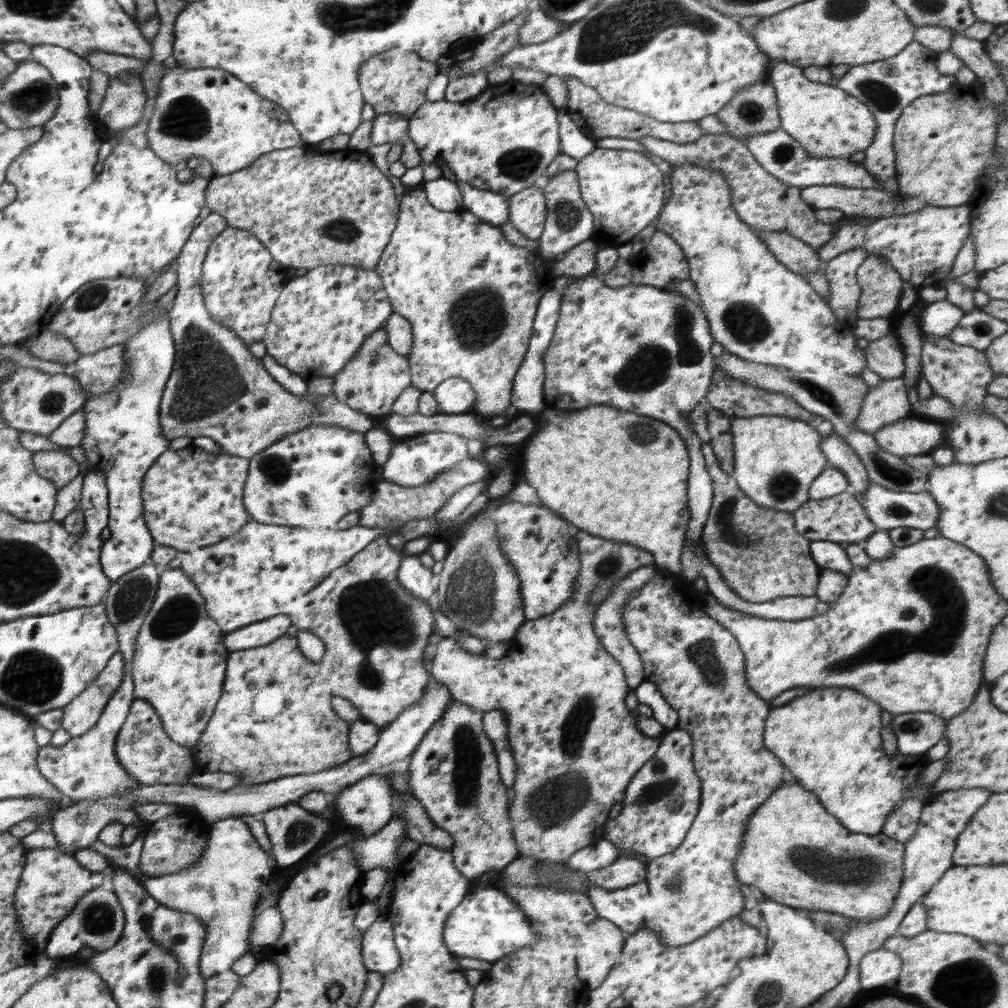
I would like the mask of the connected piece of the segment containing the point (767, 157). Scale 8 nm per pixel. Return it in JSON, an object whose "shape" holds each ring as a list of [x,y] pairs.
{"shape":[[[781,126],[772,132],[758,133],[747,138],[745,146],[753,157],[770,174],[779,178],[785,185],[799,189],[816,185],[842,185],[854,188],[880,188],[881,182],[875,180],[865,167],[853,161],[830,157],[812,157],[804,152],[796,139]]]}

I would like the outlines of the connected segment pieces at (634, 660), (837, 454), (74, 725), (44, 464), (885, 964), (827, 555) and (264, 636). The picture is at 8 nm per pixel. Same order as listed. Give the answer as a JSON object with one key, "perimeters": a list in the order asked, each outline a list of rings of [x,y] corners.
{"perimeters":[[[[653,563],[650,566],[642,567],[634,570],[630,574],[627,574],[619,583],[615,586],[613,594],[610,595],[602,604],[597,608],[595,617],[592,619],[592,626],[594,626],[594,634],[601,640],[604,648],[620,663],[620,666],[624,669],[625,678],[627,679],[627,685],[630,690],[634,690],[638,684],[645,680],[643,675],[643,664],[638,654],[638,651],[634,648],[633,644],[629,641],[626,630],[624,630],[623,608],[627,606],[629,596],[633,592],[640,590],[646,582],[650,582],[652,578],[656,576],[657,567]]],[[[837,432],[822,436],[821,449],[830,467],[840,469],[847,478],[846,491],[855,497],[862,495],[869,487],[867,470],[858,458],[857,452],[850,448]]],[[[119,652],[114,654],[94,682],[88,685],[74,701],[62,708],[61,727],[71,737],[86,734],[99,721],[107,702],[111,700],[115,690],[119,689],[126,670],[123,654]]],[[[63,450],[34,452],[34,465],[38,474],[48,477],[61,493],[62,489],[82,474],[79,462]]],[[[878,948],[865,954],[858,966],[860,986],[876,988],[886,982],[896,982],[902,977],[903,961],[891,950]]],[[[814,541],[810,544],[812,559],[821,570],[832,570],[850,575],[854,570],[845,552],[845,546],[830,541]]],[[[277,614],[261,622],[240,627],[232,633],[223,634],[223,641],[230,653],[256,648],[287,635],[287,630],[291,626],[291,617],[288,614]]]]}

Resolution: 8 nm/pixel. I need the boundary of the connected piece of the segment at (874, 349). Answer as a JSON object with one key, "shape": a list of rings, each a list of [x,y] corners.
{"shape":[[[892,333],[869,341],[864,349],[867,366],[872,372],[884,379],[893,379],[903,376],[905,371],[905,352],[897,338]]]}

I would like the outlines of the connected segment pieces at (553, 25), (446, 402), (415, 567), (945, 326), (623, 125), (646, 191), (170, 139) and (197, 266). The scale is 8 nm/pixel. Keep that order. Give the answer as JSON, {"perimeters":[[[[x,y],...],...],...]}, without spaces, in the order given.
{"perimeters":[[[[536,8],[536,10],[524,16],[524,25],[518,31],[516,46],[528,46],[528,44],[545,42],[566,31],[569,26],[564,22],[558,22],[558,20],[554,22],[554,18],[548,18],[548,15]]],[[[460,377],[447,378],[433,390],[440,412],[460,414],[474,409],[476,395],[471,384]]],[[[408,555],[400,568],[398,568],[396,576],[398,584],[405,588],[412,596],[428,600],[436,590],[436,585],[432,580],[437,579],[431,569],[422,566],[419,555]]],[[[944,299],[927,303],[917,316],[917,321],[924,337],[947,338],[964,315],[959,306]]],[[[562,76],[561,81],[566,85],[568,116],[576,123],[576,126],[593,141],[608,137],[629,138],[640,140],[646,136],[668,140],[676,145],[686,145],[696,142],[705,135],[700,128],[699,121],[691,120],[686,123],[673,123],[656,120],[641,112],[627,108],[617,107],[606,102],[592,87],[584,86],[580,80],[572,76]]],[[[596,147],[576,165],[575,171],[582,200],[594,219],[594,228],[588,239],[598,248],[617,248],[632,240],[660,214],[666,192],[663,173],[644,154]]],[[[169,63],[158,92],[146,143],[164,162],[176,165],[201,157],[211,162],[214,176],[224,176],[242,170],[264,154],[302,144],[280,105],[254,93],[221,68],[183,68]]],[[[212,211],[195,226],[186,239],[180,254],[175,258],[176,286],[169,296],[169,329],[171,330],[176,356],[170,378],[166,382],[159,408],[159,423],[164,438],[172,440],[179,436],[190,436],[197,441],[216,441],[223,452],[240,458],[252,458],[273,442],[294,434],[310,425],[338,425],[365,433],[372,425],[383,422],[371,415],[362,414],[340,402],[334,394],[292,394],[282,388],[265,369],[264,362],[250,353],[244,341],[233,330],[212,320],[202,297],[201,268],[210,243],[227,227],[224,217]]]]}

